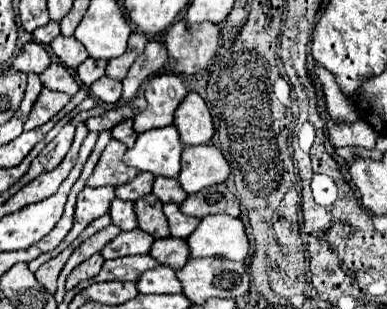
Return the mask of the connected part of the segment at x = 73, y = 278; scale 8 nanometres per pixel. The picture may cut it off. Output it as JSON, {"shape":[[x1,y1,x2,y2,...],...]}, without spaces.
{"shape":[[95,253,93,257,89,257,87,261,83,261,69,277,67,277,67,289,73,289,77,283,81,283,83,279,91,279,95,277,99,271,101,271,101,265,103,265,103,257,101,253]]}

